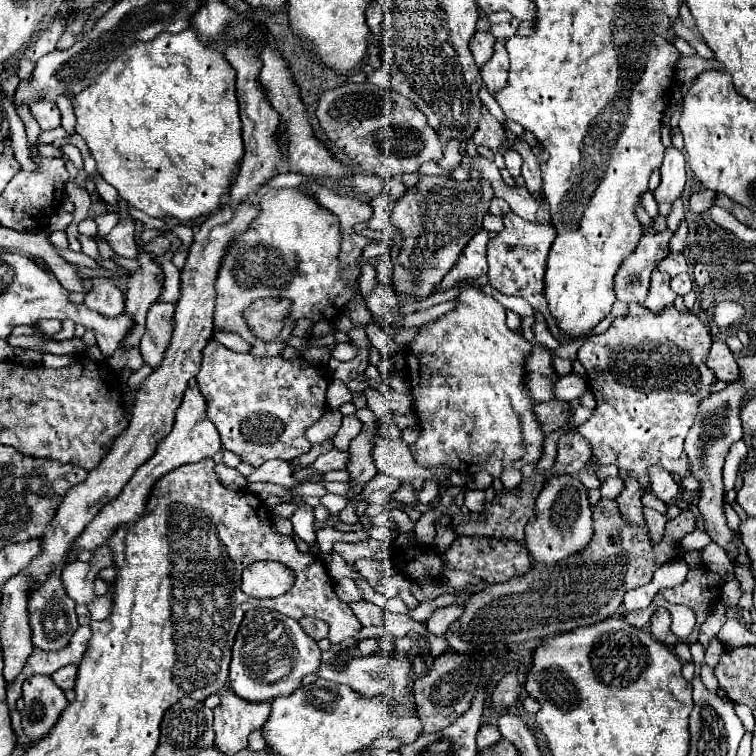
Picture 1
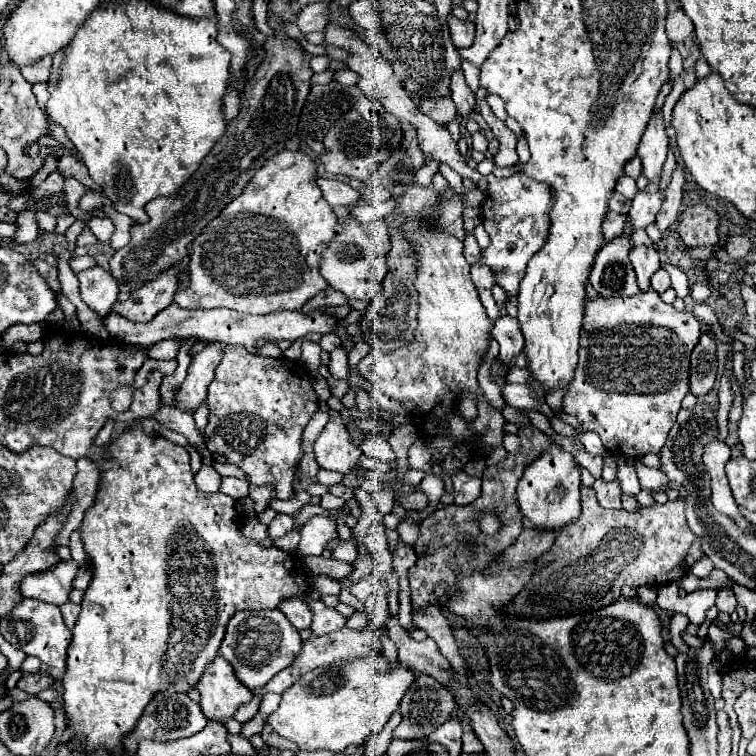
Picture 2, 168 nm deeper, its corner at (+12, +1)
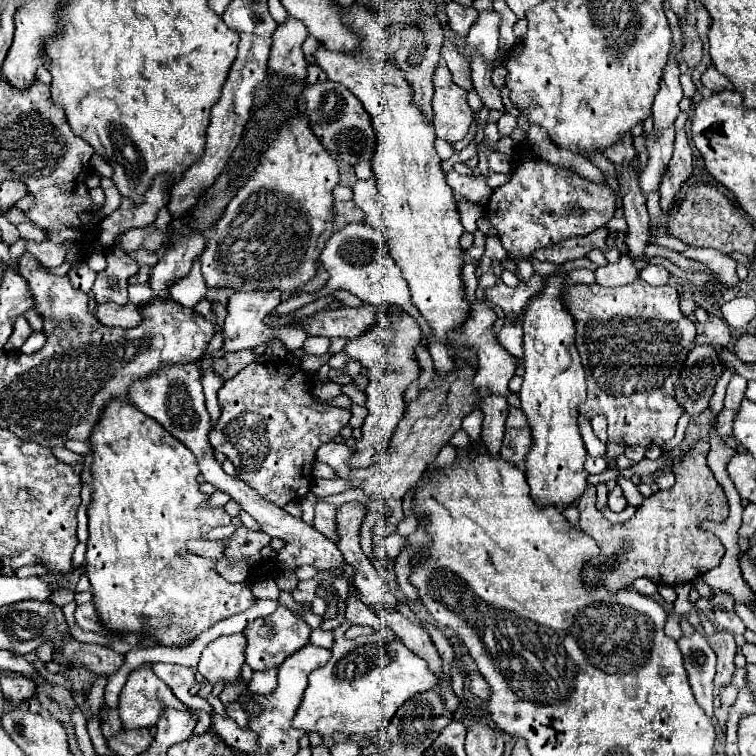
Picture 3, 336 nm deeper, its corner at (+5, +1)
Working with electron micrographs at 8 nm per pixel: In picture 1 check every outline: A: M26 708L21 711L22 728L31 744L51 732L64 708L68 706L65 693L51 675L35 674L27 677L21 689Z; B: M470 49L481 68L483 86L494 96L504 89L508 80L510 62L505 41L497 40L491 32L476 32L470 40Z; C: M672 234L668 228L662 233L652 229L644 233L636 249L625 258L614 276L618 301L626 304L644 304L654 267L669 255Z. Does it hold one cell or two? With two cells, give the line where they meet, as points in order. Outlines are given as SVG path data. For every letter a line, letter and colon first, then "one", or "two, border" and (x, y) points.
A: one
B: two, border (497, 40), (493, 45), (491, 56), (481, 68)
C: one

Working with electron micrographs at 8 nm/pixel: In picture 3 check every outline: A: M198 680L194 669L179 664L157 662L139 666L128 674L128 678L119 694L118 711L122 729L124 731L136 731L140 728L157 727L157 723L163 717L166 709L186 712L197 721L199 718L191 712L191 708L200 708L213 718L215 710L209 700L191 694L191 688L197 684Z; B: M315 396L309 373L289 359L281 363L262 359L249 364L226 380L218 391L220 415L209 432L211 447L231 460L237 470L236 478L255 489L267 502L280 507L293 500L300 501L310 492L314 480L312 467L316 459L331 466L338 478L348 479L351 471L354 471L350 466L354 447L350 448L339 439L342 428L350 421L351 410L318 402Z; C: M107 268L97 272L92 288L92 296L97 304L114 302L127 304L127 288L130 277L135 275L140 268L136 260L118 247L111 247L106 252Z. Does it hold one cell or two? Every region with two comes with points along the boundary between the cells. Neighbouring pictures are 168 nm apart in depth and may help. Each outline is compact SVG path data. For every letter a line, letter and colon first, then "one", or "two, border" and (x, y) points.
A: two, border (149, 665), (149, 668), (184, 703), (191, 707)
B: two, border (339, 439), (323, 443), (316, 450), (316, 458)
C: one

